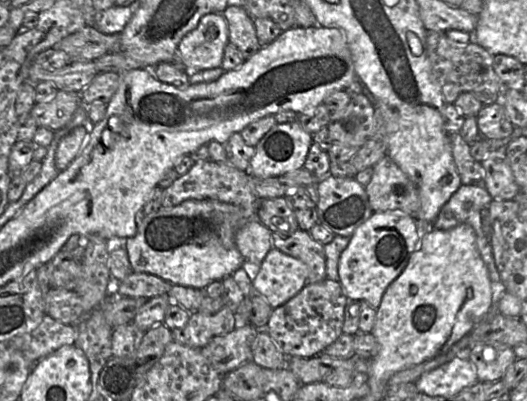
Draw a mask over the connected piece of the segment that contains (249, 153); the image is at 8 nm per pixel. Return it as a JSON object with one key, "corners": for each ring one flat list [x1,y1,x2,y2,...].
{"corners":[[240,133,232,134,223,142,211,141,207,147,210,160,231,165,243,171,248,171,250,160,255,152,255,146,247,145]]}

